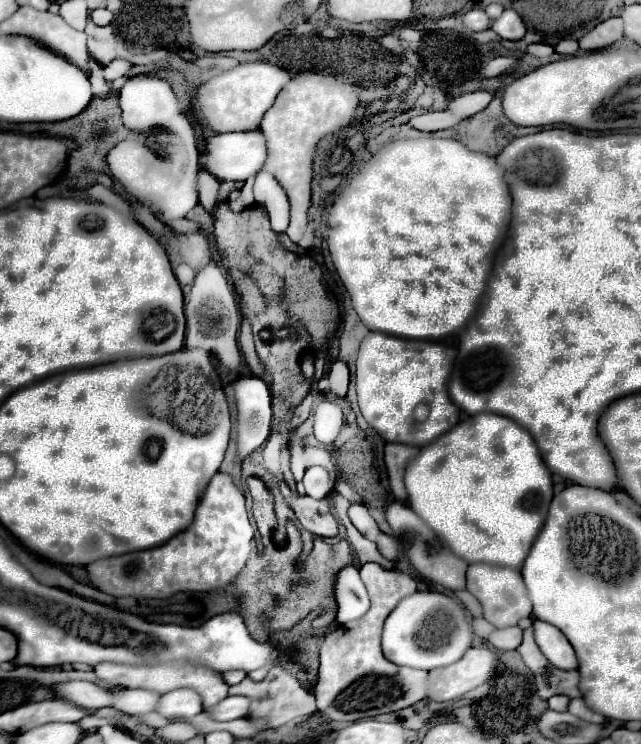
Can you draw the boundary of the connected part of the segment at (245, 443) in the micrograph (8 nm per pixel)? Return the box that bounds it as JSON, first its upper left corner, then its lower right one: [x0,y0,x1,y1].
[234,378,270,458]

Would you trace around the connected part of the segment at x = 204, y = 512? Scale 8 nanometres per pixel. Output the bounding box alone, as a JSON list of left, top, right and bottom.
[86,472,254,600]

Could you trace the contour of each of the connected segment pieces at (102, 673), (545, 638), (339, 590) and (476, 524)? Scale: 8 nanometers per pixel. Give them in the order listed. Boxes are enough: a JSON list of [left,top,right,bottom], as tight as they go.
[[94,664,228,710],[534,620,578,670],[336,566,366,624],[404,412,552,570]]

